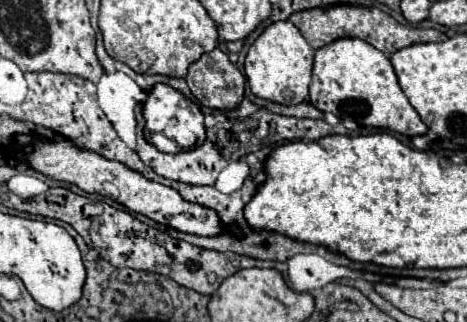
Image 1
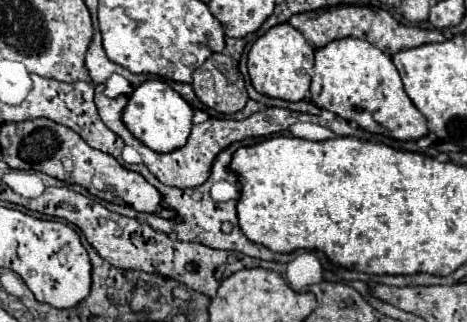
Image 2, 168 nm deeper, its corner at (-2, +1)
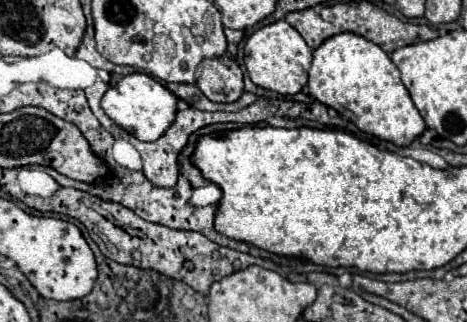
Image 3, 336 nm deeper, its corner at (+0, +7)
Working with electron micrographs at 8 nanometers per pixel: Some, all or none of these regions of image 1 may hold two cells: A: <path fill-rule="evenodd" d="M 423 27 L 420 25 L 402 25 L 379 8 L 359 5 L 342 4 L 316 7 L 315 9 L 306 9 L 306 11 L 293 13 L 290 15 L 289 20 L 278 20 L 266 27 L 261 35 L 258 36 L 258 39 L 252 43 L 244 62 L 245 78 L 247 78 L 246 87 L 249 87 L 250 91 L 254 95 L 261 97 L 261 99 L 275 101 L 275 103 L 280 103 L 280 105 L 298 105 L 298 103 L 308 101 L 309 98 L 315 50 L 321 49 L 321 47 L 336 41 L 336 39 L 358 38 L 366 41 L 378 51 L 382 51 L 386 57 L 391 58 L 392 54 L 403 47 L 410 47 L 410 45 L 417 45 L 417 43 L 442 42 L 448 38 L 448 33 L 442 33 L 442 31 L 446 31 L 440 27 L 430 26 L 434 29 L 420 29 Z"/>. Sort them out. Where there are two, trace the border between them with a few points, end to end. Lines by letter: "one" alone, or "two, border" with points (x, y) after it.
A: two, border (289, 19), (303, 38), (315, 49)

